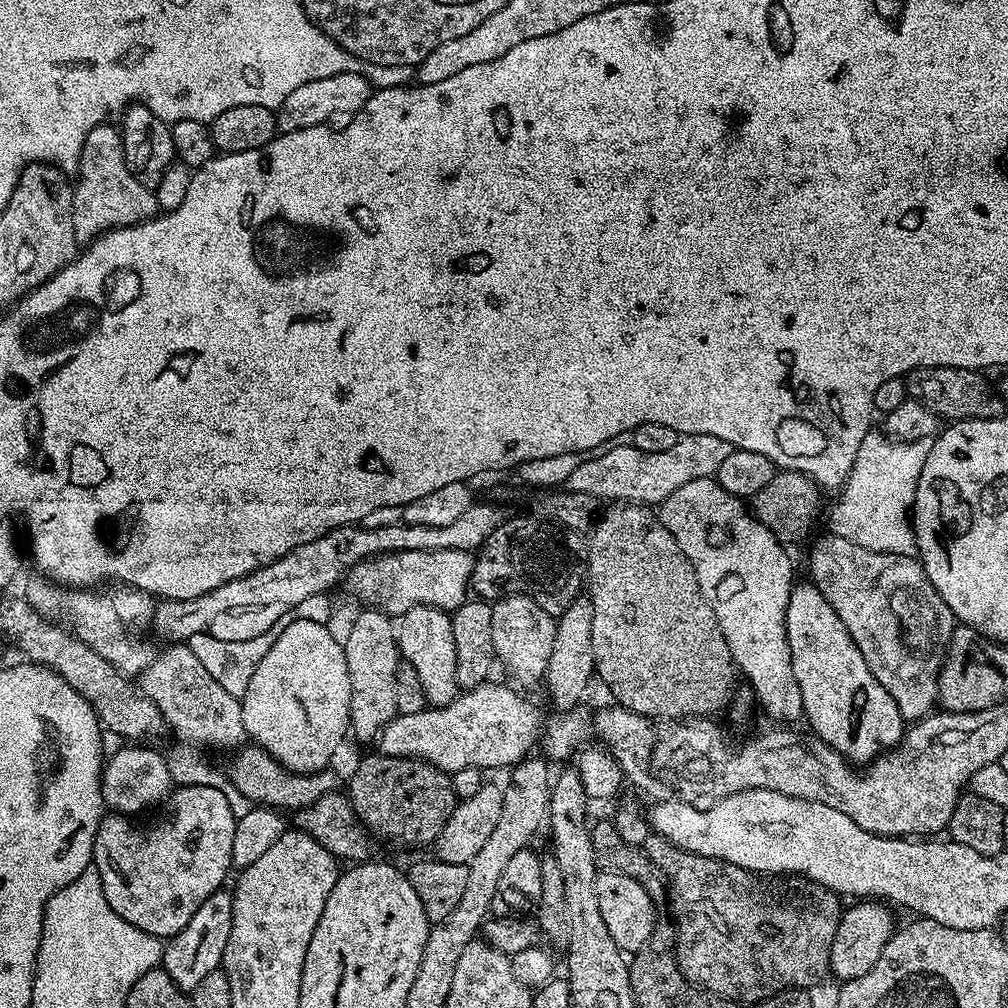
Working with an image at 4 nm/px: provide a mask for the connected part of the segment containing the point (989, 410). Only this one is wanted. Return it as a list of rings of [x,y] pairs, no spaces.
[[[938,366],[937,368],[915,368],[904,378],[911,399],[933,412],[944,422],[958,420],[985,420],[1005,415],[1006,406],[999,391],[987,380],[983,371],[974,368],[955,368]]]

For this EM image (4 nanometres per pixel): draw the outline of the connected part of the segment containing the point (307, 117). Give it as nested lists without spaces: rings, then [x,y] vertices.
[[[359,71],[334,74],[330,78],[318,78],[314,82],[302,82],[298,90],[286,94],[280,107],[275,109],[276,127],[280,132],[293,132],[299,128],[313,128],[319,124],[325,126],[343,126],[352,121],[353,116],[366,106],[368,97],[374,88],[367,75],[360,76]]]

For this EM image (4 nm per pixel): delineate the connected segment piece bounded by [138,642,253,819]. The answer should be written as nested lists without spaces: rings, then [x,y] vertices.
[[[178,642],[168,646],[163,653],[157,653],[149,667],[142,671],[138,687],[151,701],[154,701],[159,706],[160,713],[164,718],[165,725],[170,729],[176,738],[176,744],[172,750],[169,751],[167,761],[168,769],[171,772],[172,780],[175,785],[184,787],[186,785],[206,785],[214,786],[216,789],[222,789],[230,801],[231,810],[237,819],[241,816],[247,815],[253,808],[250,800],[238,791],[236,787],[231,784],[231,780],[220,769],[216,770],[206,760],[202,754],[202,750],[206,747],[216,748],[232,748],[231,750],[241,747],[247,739],[247,732],[245,730],[245,723],[242,722],[242,702],[241,699],[227,692],[218,682],[207,672],[200,659],[195,656],[187,643]]]

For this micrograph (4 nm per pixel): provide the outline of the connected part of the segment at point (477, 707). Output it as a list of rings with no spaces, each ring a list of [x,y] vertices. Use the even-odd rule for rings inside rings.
[[[489,682],[477,688],[461,691],[454,702],[441,708],[429,706],[418,714],[405,716],[397,714],[379,734],[379,755],[415,756],[416,759],[427,760],[435,768],[440,768],[449,774],[464,772],[467,768],[511,769],[535,749],[532,747],[535,746],[536,735],[540,732],[540,720],[536,717],[535,710],[519,696],[521,693],[515,687],[504,684]]]

